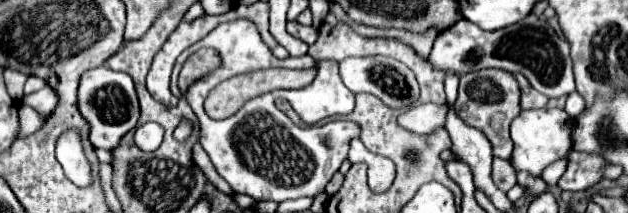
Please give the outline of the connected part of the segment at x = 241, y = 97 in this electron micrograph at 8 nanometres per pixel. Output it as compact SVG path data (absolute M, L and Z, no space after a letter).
M271 68L271 70L259 70L259 72L249 72L249 74L241 74L235 78L229 78L225 82L221 82L219 86L215 86L207 100L205 100L205 112L211 118L227 118L233 116L237 108L241 108L247 100L251 100L253 96L259 96L263 92L271 92L277 88L303 88L309 85L309 82L315 78L315 70L295 70L285 68Z

